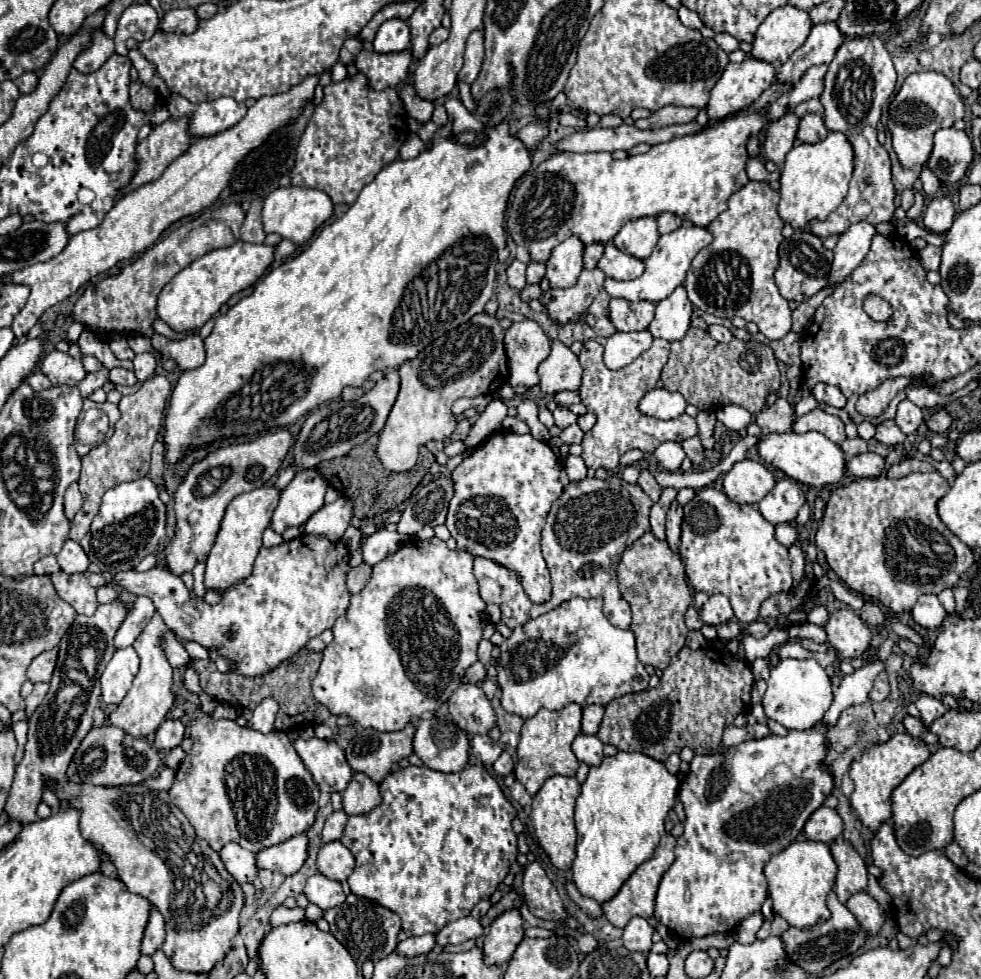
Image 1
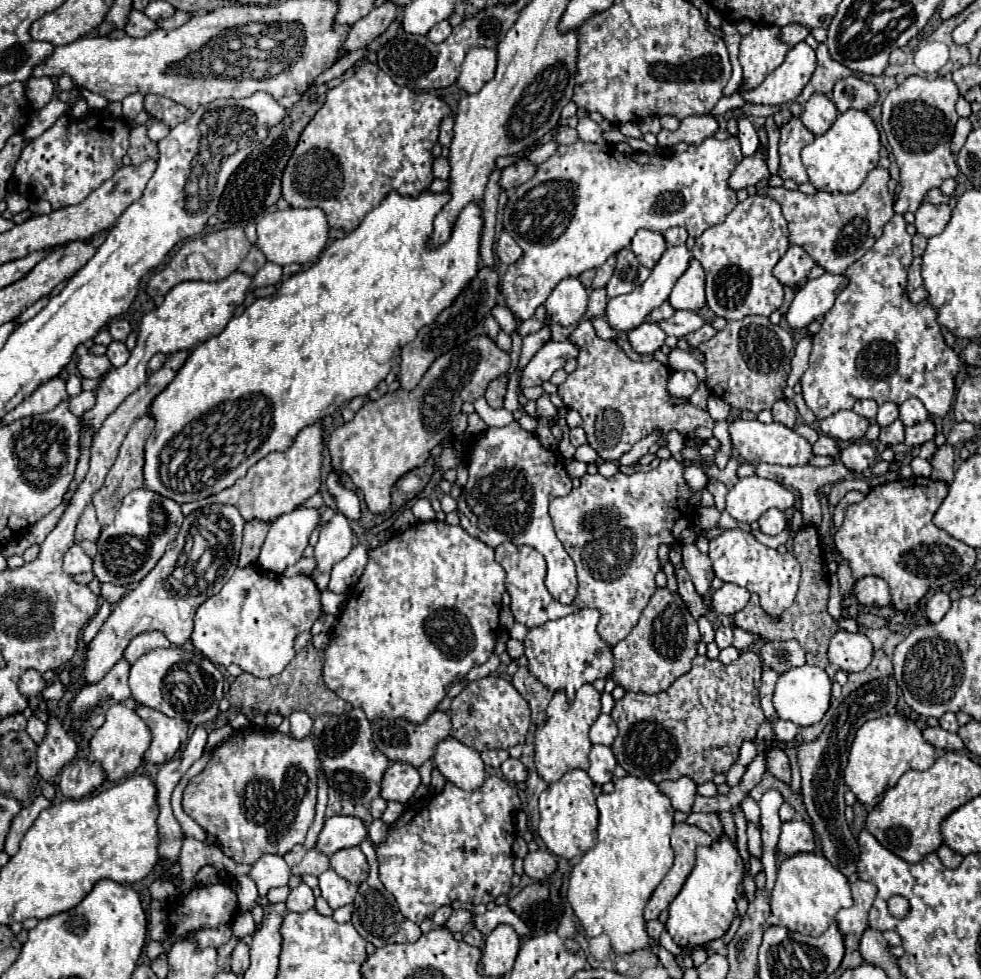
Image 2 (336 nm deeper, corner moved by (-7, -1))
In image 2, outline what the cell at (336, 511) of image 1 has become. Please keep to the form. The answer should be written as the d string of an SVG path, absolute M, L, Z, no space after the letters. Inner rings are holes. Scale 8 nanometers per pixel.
M337 512L327 524L323 524L319 532L319 542L315 546L315 560L317 568L313 570L311 578L315 580L319 590L325 590L329 584L331 568L339 560L343 560L353 548L353 532L349 520Z

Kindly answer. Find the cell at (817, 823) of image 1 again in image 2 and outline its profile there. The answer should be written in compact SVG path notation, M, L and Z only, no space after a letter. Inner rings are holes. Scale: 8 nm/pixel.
M805 820L783 822L777 848L779 848L779 852L783 852L787 856L793 856L795 852L813 852L815 836L813 836L811 826Z

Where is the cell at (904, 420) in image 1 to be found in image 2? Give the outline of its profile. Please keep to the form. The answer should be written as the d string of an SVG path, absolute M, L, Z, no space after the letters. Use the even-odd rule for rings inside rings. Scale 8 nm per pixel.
M909 398L899 406L899 420L903 422L903 426L913 426L927 418L929 418L929 412L925 410L919 398Z

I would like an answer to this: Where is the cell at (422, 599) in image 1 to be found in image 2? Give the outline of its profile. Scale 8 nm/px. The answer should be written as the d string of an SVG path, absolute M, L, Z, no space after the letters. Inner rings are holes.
M419 522L407 528L405 532L393 536L383 546L369 552L369 564L359 578L357 586L349 594L345 610L339 614L339 622L333 630L333 638L329 642L329 648L325 650L325 666L323 666L323 680L329 690L333 690L339 698L347 700L353 708L361 708L367 714L367 720L381 720L381 718L403 718L413 724L421 724L431 712L435 712L437 704L447 696L449 686L455 680L461 680L467 676L467 672L483 664L495 648L497 632L499 632L499 613L501 610L501 597L505 592L505 572L493 558L493 548L483 544L481 540L471 538L461 526L449 526L447 522Z

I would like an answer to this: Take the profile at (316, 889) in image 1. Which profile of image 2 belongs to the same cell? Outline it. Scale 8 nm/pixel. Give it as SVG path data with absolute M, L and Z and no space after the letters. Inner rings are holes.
M325 870L319 876L319 888L321 888L321 896L327 900L327 904L333 910L351 904L353 898L357 896L357 886L349 884L341 876L337 876L333 870Z

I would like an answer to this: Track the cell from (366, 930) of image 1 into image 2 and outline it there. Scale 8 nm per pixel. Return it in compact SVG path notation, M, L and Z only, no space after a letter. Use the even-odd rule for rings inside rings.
M367 836L367 838L361 842L359 848L361 848L363 854L367 856L367 862L369 862L369 878L359 886L359 896L357 896L355 902L353 902L355 910L353 910L351 922L353 922L355 930L361 934L363 940L371 942L375 948L381 948L381 946L391 944L391 942L397 944L397 942L415 942L415 940L419 940L419 936L421 936L419 926L409 920L409 930L407 930L407 926L405 926L405 916L399 912L399 906L397 906L395 898L385 890L385 886L381 884L381 880L379 880L379 876L377 876L377 856L375 856L375 848L373 848L371 838Z

